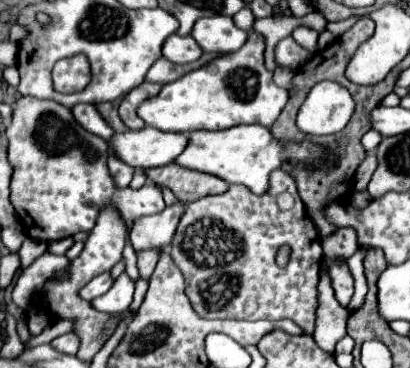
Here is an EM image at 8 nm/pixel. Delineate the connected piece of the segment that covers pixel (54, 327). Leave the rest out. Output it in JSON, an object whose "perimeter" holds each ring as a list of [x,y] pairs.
{"perimeter":[[[55,320],[50,323],[40,335],[37,335],[28,343],[28,347],[34,347],[42,344],[50,343],[54,338],[69,333],[72,330],[72,322],[70,320]]]}

